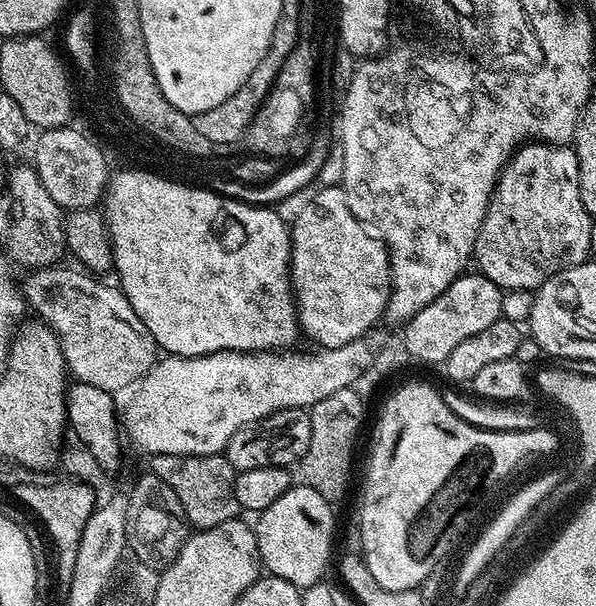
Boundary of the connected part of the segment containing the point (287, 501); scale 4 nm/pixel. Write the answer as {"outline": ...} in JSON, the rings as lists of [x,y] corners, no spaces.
{"outline":[[[291,485],[284,497],[279,497],[257,516],[258,523],[253,524],[254,536],[258,542],[258,552],[263,568],[269,574],[288,581],[292,586],[305,589],[323,582],[326,566],[330,563],[330,550],[334,547],[334,511],[335,508],[316,489],[305,485]]]}

